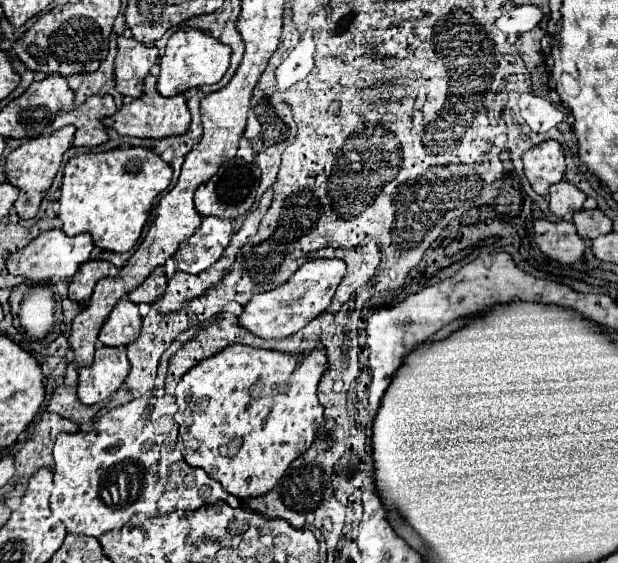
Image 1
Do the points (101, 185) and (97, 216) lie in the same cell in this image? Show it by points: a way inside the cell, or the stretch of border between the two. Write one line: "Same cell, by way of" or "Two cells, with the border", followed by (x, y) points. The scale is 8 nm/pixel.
Same cell, by way of (99, 214)

